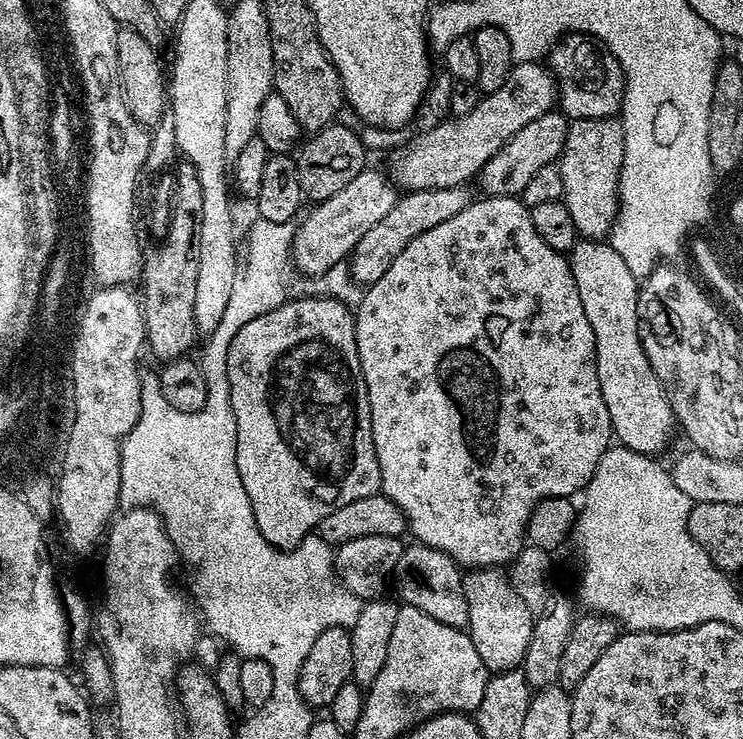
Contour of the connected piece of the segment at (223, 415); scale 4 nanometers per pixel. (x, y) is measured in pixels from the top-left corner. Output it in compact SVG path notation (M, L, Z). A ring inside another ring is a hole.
M216 364L216 376L208 376L206 388L208 398L206 406L202 410L197 412L174 410L174 406L170 406L170 402L166 402L166 398L162 394L159 375L155 371L141 371L140 417L136 425L124 435L124 439L120 442L120 502L128 510L135 509L137 506L147 506L149 509L160 513L164 528L168 532L168 537L172 539L172 544L177 550L179 559L181 561L188 560L189 566L192 567L193 597L191 596L191 599L193 601L196 599L200 603L198 612L203 623L204 620L208 623L207 631L211 635L219 637L237 656L266 662L266 666L270 666L274 670L274 690L276 693L290 692L292 694L296 692L296 683L300 677L302 662L306 662L306 654L310 654L310 646L314 646L314 642L318 642L318 638L326 630L331 628L351 629L353 622L360 613L362 601L345 584L340 583L340 579L336 577L333 545L327 544L319 534L309 534L298 547L291 550L276 548L270 542L266 542L266 538L262 538L262 534L256 525L254 510L250 506L250 494L246 494L246 486L242 486L242 478L238 474L238 466L236 465L236 419L230 402L227 364Z

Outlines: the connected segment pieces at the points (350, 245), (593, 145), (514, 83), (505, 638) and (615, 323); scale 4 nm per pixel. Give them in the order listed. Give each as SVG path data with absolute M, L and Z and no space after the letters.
M365 170L358 174L358 178L350 178L338 194L330 194L330 198L319 201L313 207L316 209L304 221L301 219L295 229L291 263L308 276L323 277L335 264L347 261L358 242L362 242L366 230L378 226L396 204L397 189L385 173L384 176L380 172Z
M609 118L606 120L573 120L569 123L568 133L566 134L566 146L562 150L558 167L562 174L563 202L566 210L570 210L570 218L574 218L574 226L581 237L592 241L603 241L611 233L612 223L616 221L616 211L620 208L620 175L624 165L624 126L619 119Z
M513 63L510 78L502 82L497 92L481 99L471 116L447 118L433 126L420 137L409 139L399 149L396 161L392 164L391 179L397 189L404 192L449 188L459 184L467 185L480 175L482 166L502 150L510 138L514 138L517 128L542 118L542 114L553 111L558 100L556 77L543 63Z
M499 567L469 571L464 576L464 593L470 606L466 631L489 673L520 668L524 663L526 646L530 646L534 617L530 610L526 610L526 602L522 602L518 590L512 585L511 575Z
M637 302L626 310L610 312L610 318L589 319L594 332L595 360L599 389L611 416L615 437L623 447L644 455L655 455L665 448L670 433L676 430L675 416L660 379L653 372L649 359L642 351L638 334Z

